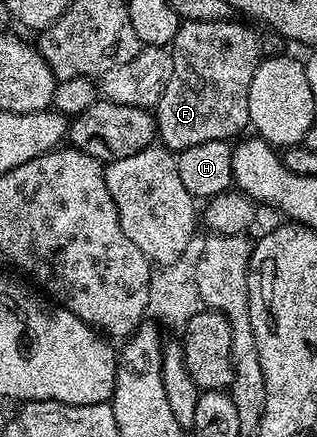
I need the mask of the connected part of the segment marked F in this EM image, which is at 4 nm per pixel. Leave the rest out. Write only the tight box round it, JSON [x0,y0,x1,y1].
[153,18,261,153]

